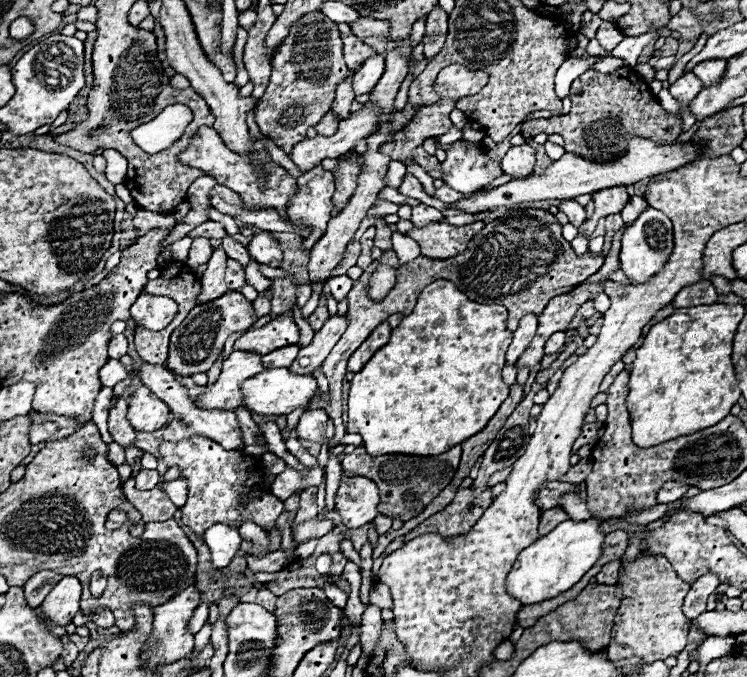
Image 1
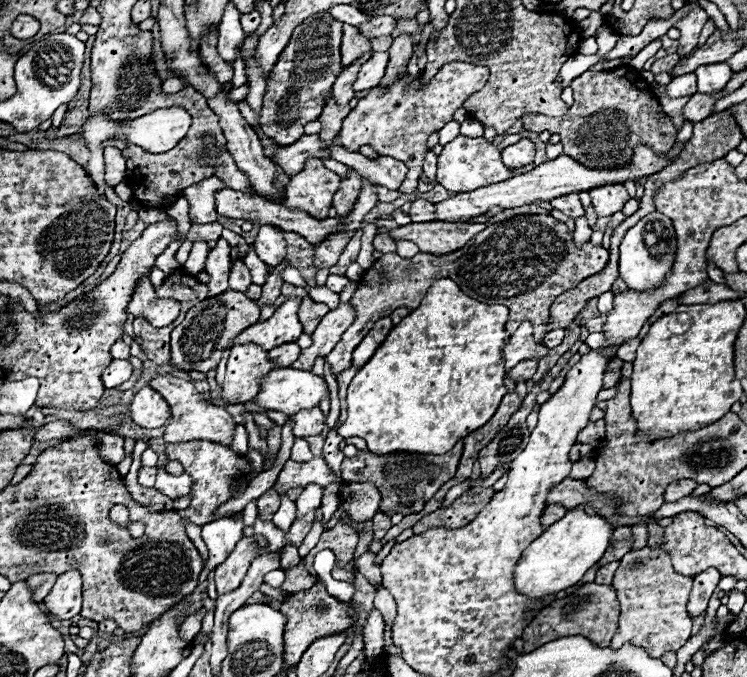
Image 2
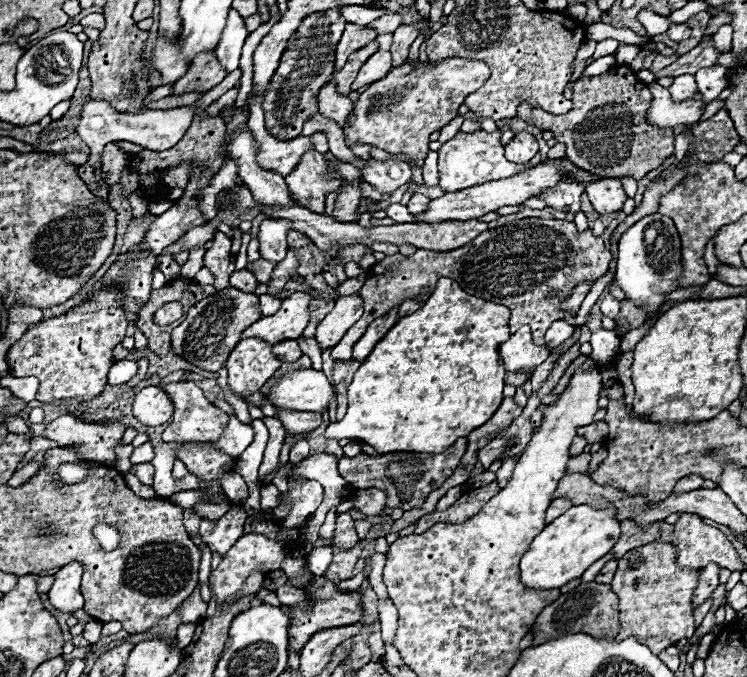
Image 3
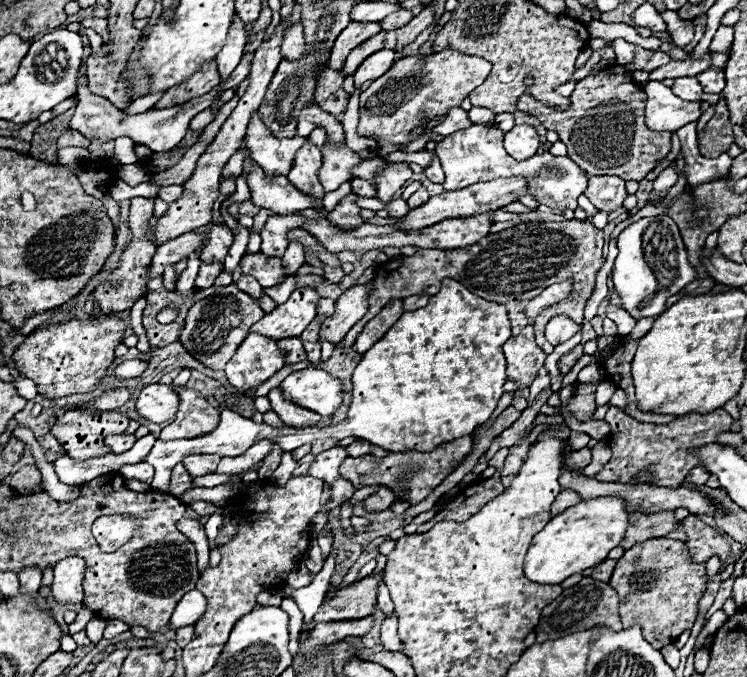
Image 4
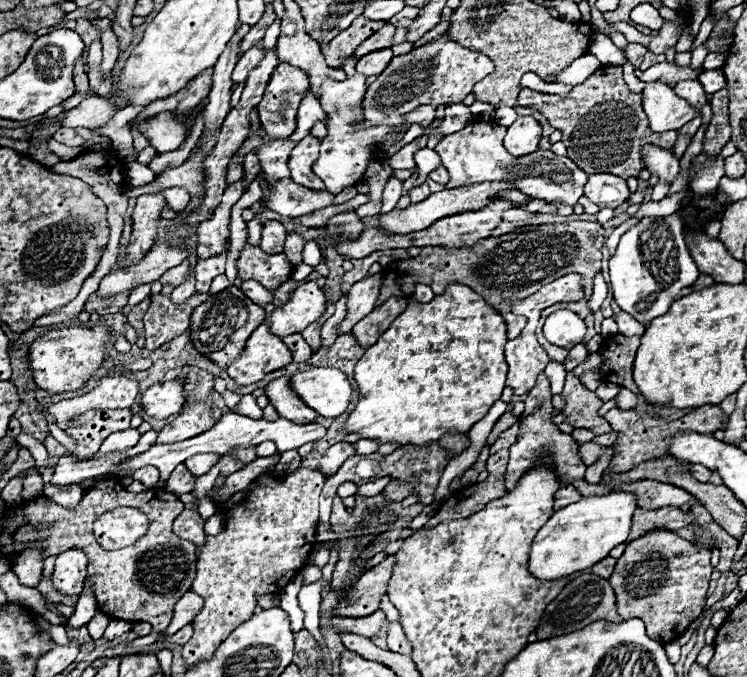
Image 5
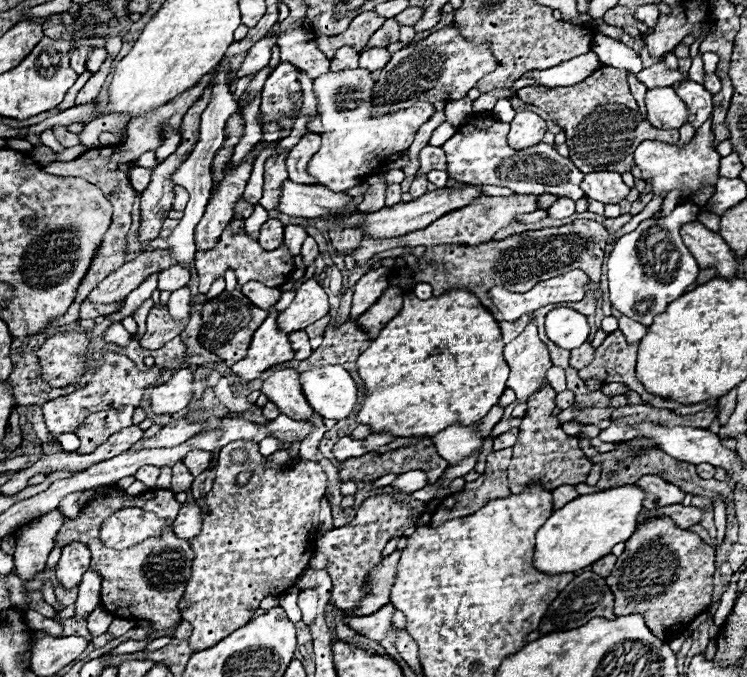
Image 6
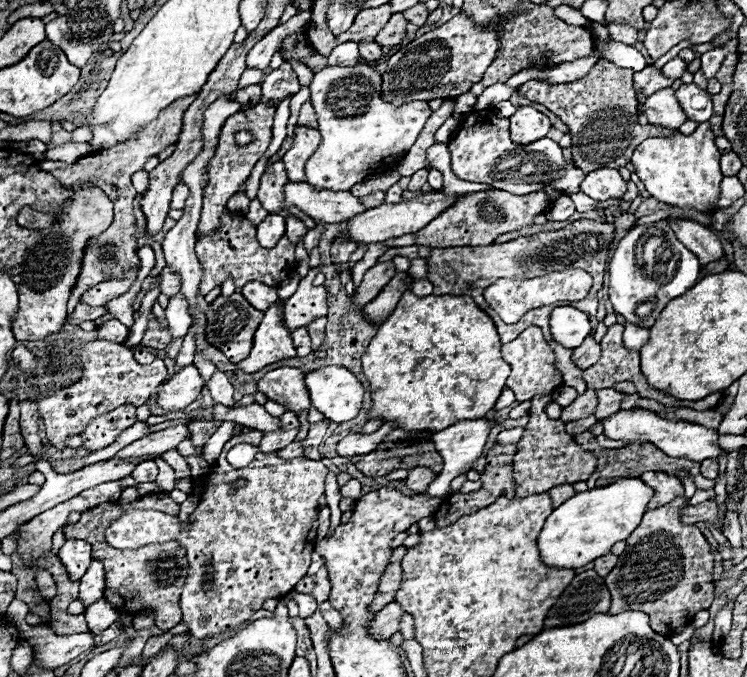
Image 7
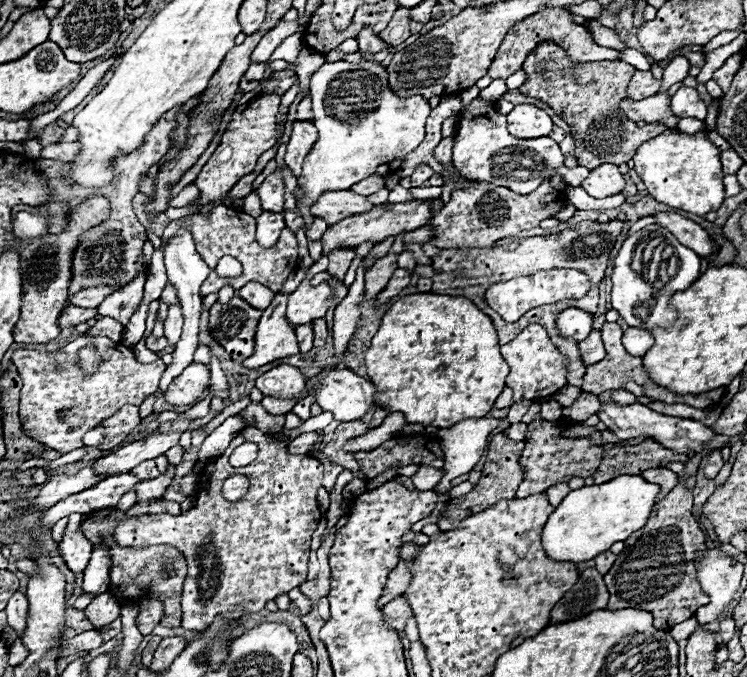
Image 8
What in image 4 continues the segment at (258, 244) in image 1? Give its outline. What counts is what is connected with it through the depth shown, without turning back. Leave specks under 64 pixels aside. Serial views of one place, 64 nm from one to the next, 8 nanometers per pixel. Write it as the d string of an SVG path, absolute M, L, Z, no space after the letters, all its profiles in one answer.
M300 215L270 216L260 232L262 236L262 246L260 252L268 258L282 258L288 246L287 234L292 228L300 227L305 220Z

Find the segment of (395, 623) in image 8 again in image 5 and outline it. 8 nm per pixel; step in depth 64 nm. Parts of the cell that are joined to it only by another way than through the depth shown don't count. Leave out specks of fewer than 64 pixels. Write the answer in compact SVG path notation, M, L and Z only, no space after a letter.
M376 610L374 614L366 616L366 618L334 618L332 620L332 630L336 634L360 634L360 636L374 636L382 624L384 624L386 616L382 610Z

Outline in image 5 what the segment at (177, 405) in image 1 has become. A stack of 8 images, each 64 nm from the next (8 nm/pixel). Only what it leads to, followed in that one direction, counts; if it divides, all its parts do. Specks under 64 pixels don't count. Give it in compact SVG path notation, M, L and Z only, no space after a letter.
M186 400L178 418L162 428L156 442L158 444L182 442L186 438L192 438L192 436L198 436L198 434L210 430L210 426L214 426L214 422L216 422L216 418L212 414L212 408L206 402Z

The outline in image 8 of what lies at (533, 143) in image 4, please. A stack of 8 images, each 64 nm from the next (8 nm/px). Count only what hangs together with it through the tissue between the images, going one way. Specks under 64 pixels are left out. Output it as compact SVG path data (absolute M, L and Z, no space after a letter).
M532 104L514 106L514 110L506 118L508 118L508 132L516 138L548 136L554 126L550 116Z

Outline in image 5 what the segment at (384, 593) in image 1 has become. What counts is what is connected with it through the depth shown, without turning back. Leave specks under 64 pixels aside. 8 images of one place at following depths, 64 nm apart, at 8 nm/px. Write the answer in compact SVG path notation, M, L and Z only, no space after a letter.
M388 622L388 630L386 630L386 642L388 642L388 650L392 652L398 652L398 654L406 654L410 656L412 648L400 628L398 622Z

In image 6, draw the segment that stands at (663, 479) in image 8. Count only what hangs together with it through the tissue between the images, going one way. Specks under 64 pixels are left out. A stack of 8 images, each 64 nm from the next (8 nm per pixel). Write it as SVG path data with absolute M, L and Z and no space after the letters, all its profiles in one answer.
M652 474L640 478L636 484L638 484L638 488L644 490L642 506L646 510L654 510L654 508L670 506L670 504L680 504L686 496L678 486L674 486L670 482L664 482L662 478L652 476Z

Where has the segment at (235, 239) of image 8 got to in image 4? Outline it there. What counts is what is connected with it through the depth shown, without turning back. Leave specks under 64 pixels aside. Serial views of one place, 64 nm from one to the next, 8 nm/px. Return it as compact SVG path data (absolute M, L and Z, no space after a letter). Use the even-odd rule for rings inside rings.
M246 254L242 258L242 274L254 276L262 288L270 288L282 282L284 272L282 272L282 260L280 258L266 258L264 254ZM202 264L202 266L200 266L200 272L198 272L196 288L200 288L200 290L210 288L220 272L222 272L222 266L220 266L220 264Z

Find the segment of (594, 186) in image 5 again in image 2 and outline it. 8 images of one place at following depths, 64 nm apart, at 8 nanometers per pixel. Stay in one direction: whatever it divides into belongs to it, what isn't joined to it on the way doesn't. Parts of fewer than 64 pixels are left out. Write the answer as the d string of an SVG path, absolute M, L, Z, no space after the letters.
M622 184L600 186L598 190L589 190L588 192L598 217L611 216L621 211L624 204L630 200L630 196Z

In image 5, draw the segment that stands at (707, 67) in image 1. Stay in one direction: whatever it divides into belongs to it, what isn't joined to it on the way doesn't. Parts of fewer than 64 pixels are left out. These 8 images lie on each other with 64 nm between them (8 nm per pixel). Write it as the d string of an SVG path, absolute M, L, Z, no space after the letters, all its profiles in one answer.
M704 70L698 76L698 80L702 82L702 86L704 86L704 90L708 94L714 94L714 92L718 92L718 90L722 90L726 86L726 78L724 78L722 70Z

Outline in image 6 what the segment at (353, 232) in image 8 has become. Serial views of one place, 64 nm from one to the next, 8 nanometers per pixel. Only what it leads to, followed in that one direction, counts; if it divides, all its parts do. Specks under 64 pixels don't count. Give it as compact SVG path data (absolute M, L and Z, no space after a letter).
M466 186L466 188L440 188L434 192L426 192L422 198L412 200L408 204L396 204L392 208L382 208L378 212L366 214L366 222L360 224L360 228L370 234L372 238L394 238L402 234L410 234L410 230L422 230L422 226L430 226L434 218L442 218L442 214L448 214L450 210L460 210L464 206L470 206L476 198L482 196L480 186Z

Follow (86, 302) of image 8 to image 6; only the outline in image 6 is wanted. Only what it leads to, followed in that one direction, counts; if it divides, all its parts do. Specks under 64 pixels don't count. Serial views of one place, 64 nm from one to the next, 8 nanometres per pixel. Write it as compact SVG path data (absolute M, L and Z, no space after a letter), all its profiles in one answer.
M152 250L142 252L134 260L126 262L118 270L114 270L110 276L106 276L88 296L92 302L116 302L118 298L126 298L134 288L138 288L148 276L160 274L162 270L168 270L176 266L178 262L172 258L168 250Z

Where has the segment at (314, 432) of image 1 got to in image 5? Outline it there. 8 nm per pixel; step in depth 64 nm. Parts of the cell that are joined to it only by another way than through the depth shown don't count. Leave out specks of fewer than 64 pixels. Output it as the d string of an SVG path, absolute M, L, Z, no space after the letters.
M282 376L272 380L266 386L266 396L270 400L270 404L278 410L278 414L294 424L312 424L316 422L318 414L314 410L310 410L304 402L298 400L298 396L292 392L290 388L290 378Z

